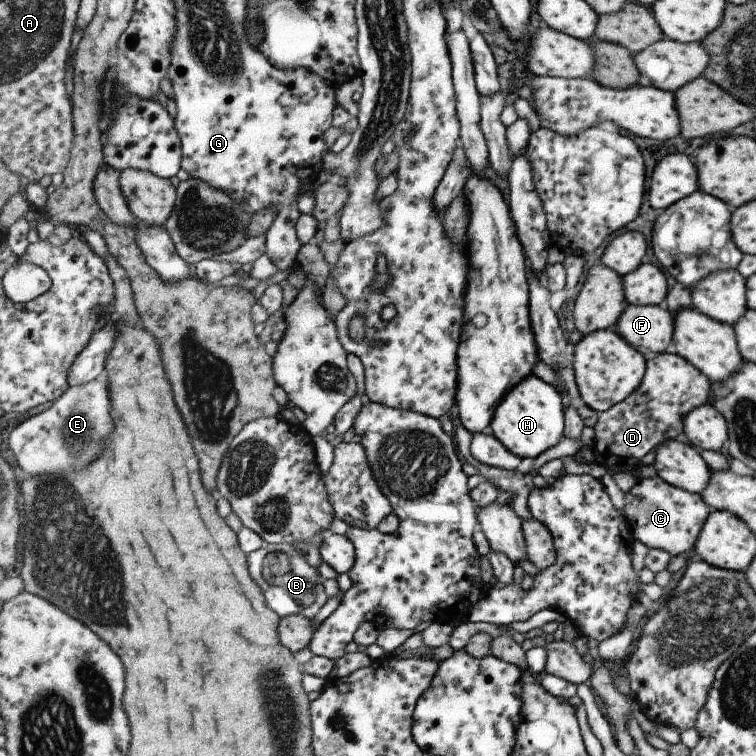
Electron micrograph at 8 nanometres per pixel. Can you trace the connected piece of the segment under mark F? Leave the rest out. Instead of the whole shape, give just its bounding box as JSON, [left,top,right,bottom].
[615,305,674,360]

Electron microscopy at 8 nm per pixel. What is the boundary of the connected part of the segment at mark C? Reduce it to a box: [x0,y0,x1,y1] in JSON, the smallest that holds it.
[620,477,709,557]

